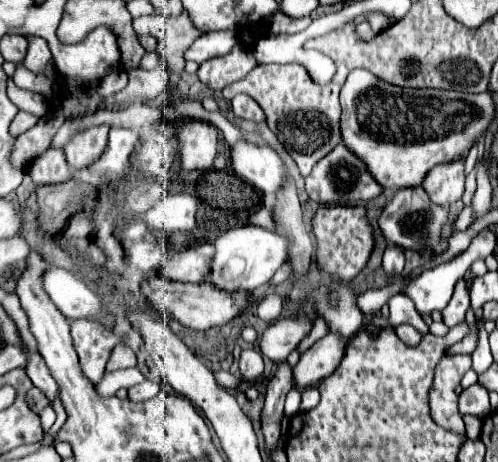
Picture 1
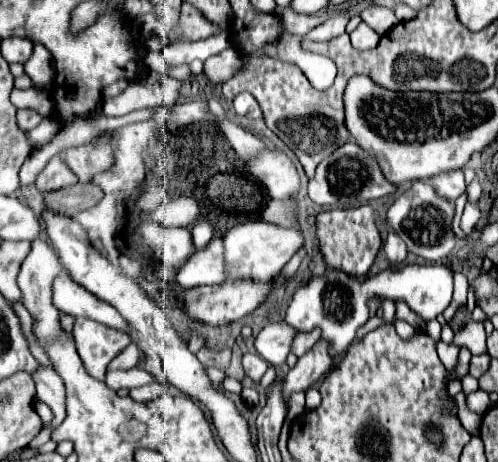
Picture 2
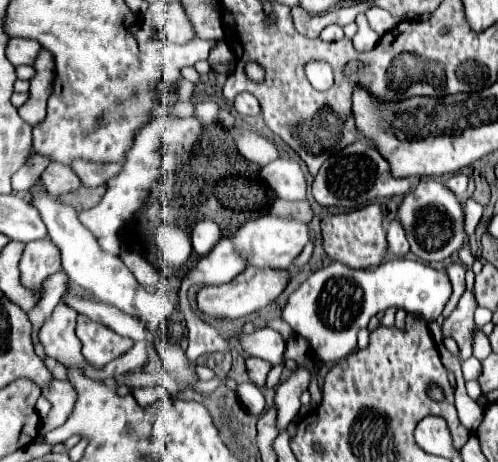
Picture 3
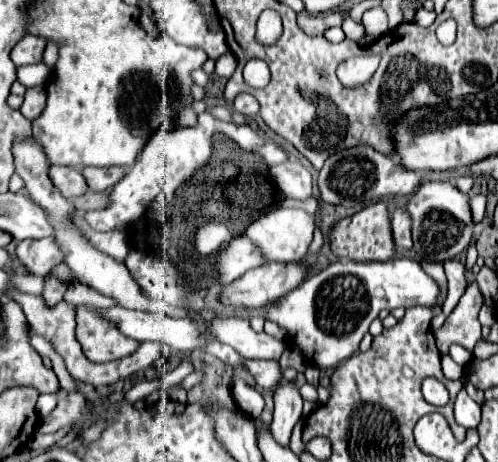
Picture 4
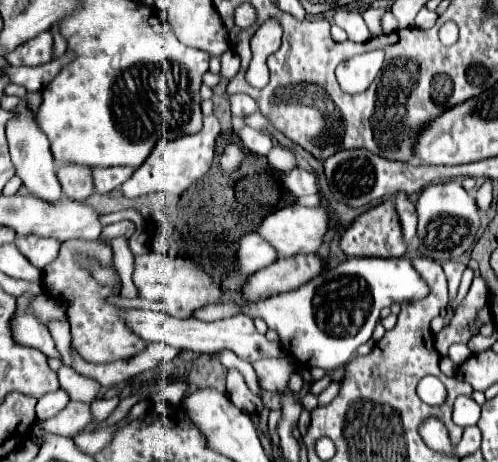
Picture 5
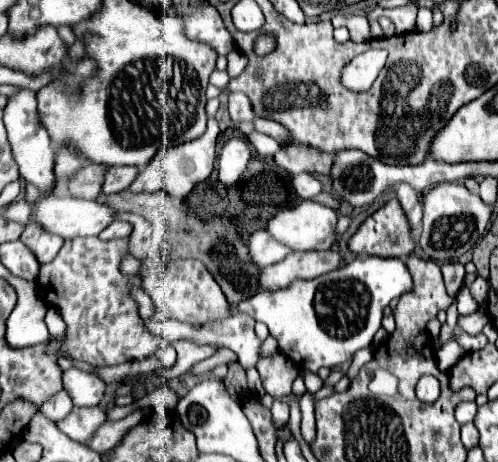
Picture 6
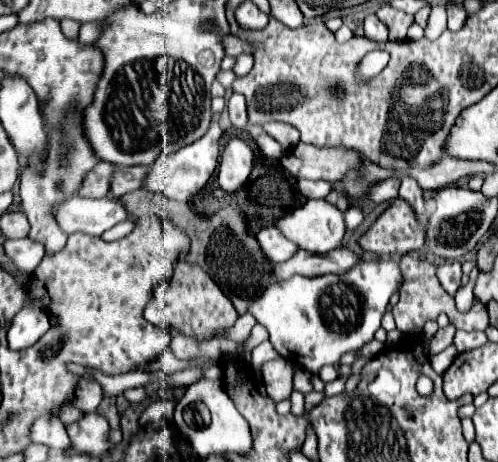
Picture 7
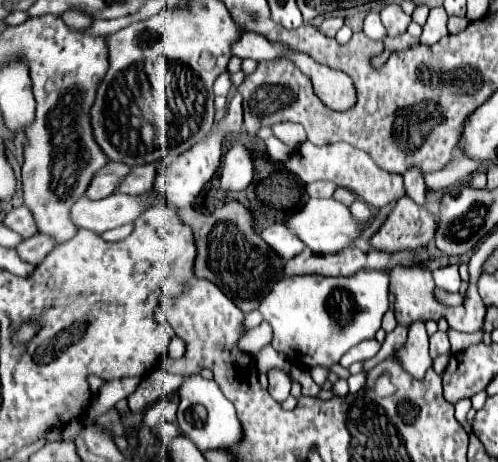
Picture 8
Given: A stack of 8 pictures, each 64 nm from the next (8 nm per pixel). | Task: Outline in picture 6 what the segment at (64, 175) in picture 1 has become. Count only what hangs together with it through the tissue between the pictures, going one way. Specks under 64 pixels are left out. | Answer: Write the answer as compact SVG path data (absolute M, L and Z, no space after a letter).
M90 164L82 168L68 184L68 192L76 198L88 198L96 200L102 194L102 184L104 184L104 174L106 174L104 164Z

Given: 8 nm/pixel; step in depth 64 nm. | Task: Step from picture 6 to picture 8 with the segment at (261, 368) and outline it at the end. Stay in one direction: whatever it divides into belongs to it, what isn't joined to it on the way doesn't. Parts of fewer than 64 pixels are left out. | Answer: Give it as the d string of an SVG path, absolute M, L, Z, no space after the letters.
M270 370L268 372L268 380L270 380L270 396L276 402L284 402L290 396L290 378L286 376L286 372L282 370Z

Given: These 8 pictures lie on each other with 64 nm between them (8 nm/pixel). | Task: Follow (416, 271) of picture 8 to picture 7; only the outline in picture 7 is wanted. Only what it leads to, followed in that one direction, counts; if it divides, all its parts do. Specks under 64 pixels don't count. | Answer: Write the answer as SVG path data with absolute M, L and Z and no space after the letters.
M406 254L406 256L400 258L398 266L400 266L400 272L402 272L402 286L398 290L400 300L392 308L392 314L394 314L394 320L396 320L398 330L402 330L404 334L408 334L414 328L422 328L428 320L436 320L442 310L452 310L454 298L448 296L440 288L440 282L436 278L436 266L434 264L430 264L426 260L420 260L416 256Z

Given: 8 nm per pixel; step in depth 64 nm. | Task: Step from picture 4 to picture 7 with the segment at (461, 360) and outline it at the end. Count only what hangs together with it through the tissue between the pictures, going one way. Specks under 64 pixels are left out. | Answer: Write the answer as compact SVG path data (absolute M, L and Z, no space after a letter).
M448 346L446 350L442 350L440 354L436 354L436 356L430 356L430 364L432 364L432 368L434 368L434 372L436 374L444 374L446 372L446 368L452 364L452 360L454 360L454 356L456 356L458 352L456 352L456 348L454 346Z

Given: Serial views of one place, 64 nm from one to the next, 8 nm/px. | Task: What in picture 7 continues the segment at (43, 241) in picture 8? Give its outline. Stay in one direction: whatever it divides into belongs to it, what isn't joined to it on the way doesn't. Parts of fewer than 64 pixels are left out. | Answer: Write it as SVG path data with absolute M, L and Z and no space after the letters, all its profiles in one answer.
M22 238L22 240L8 240L4 244L4 250L8 252L8 256L12 258L14 264L18 264L18 268L26 270L28 274L32 274L36 270L36 266L42 262L44 258L44 244L38 240L30 240L30 238Z

